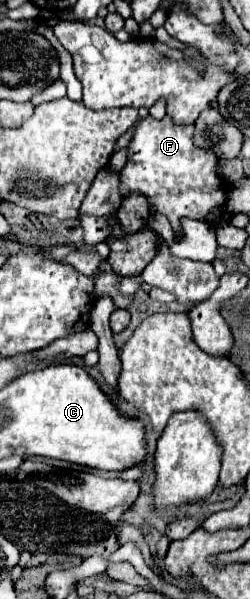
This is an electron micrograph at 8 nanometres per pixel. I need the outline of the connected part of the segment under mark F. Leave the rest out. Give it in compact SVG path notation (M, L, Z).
M148 116L136 126L126 168L120 172L120 194L124 198L130 192L146 196L150 212L158 212L170 220L176 242L184 238L182 218L206 222L206 216L222 208L228 196L226 182L218 174L218 158L212 150L194 144L194 124L176 126L168 116L162 120Z

